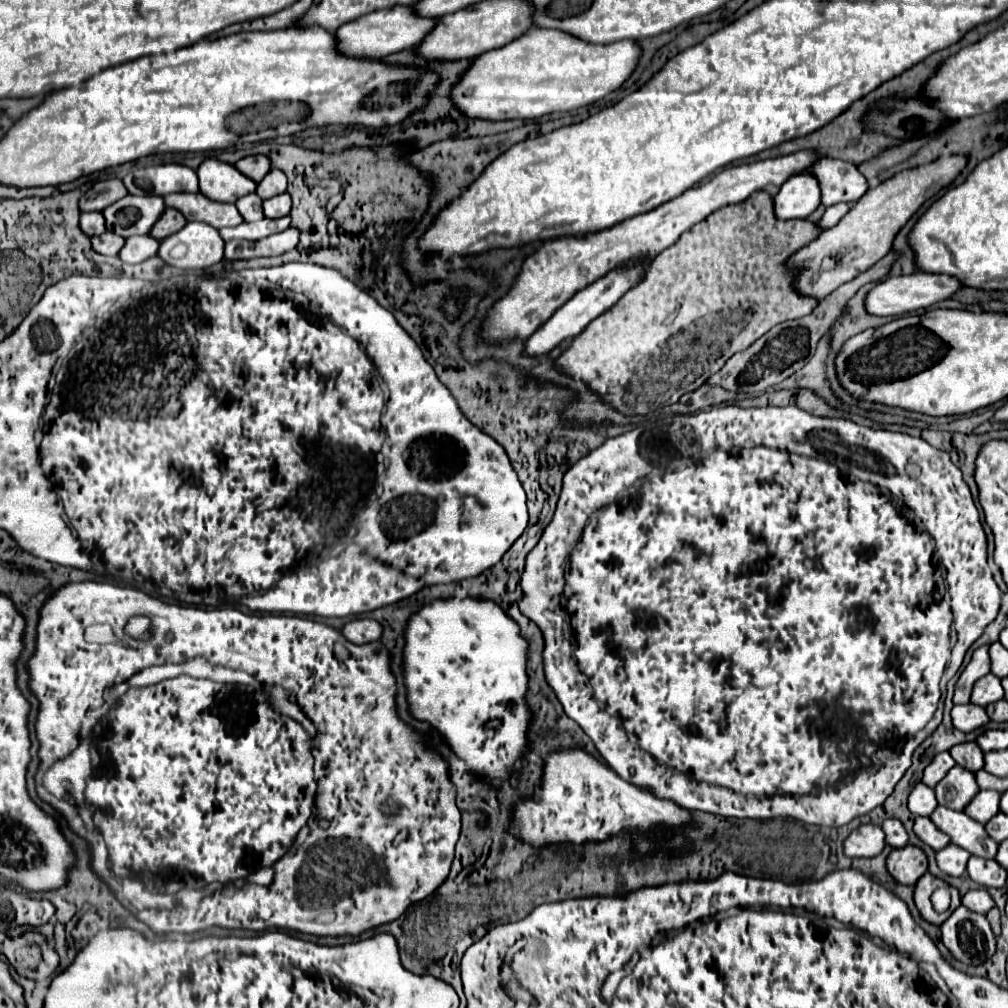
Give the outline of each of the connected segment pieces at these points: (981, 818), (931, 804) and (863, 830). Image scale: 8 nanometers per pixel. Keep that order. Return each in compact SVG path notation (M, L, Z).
M981 790L965 808L965 814L981 824L987 824L999 812L999 794L993 790Z
M917 784L909 794L909 812L913 816L929 816L937 808L935 792L925 784Z
M877 824L855 828L843 842L843 852L849 858L873 858L885 846L885 834Z

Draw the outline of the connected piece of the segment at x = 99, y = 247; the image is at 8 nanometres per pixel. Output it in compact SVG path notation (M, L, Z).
M105 232L101 236L93 236L91 238L91 246L97 254L103 254L103 256L117 256L119 250L123 248L125 240L113 232Z

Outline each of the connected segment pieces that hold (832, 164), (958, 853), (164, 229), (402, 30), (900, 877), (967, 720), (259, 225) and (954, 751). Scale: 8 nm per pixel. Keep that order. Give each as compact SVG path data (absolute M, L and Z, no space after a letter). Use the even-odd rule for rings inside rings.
M819 158L807 168L807 172L819 182L823 206L857 202L869 188L857 166L839 159Z
M949 844L937 852L937 866L941 868L941 872L949 876L963 876L967 860L969 860L969 852L957 848L955 844Z
M167 208L167 210L163 212L163 216L161 216L161 218L155 222L155 226L151 228L149 236L153 236L155 240L163 240L163 238L167 238L167 236L179 232L185 224L187 224L187 220L185 220L185 216L181 216L181 212L173 210L173 208Z
M393 6L387 10L377 10L373 14L365 14L357 20L351 20L335 30L335 44L343 56L363 56L363 58L383 58L393 52L401 52L405 48L413 48L425 38L425 34L433 28L435 18L421 18L409 6Z
M917 846L893 850L887 858L887 870L897 882L905 886L915 886L917 880L927 872L927 856Z
M975 704L953 706L951 718L953 718L955 728L959 728L961 732L973 732L973 730L977 730L977 728L981 728L989 722L989 716L987 716L985 708L975 706Z
M263 218L259 222L253 222L253 224L239 224L237 228L223 228L219 230L221 238L227 242L227 240L233 240L233 238L239 238L239 240L249 240L249 242L255 242L255 240L261 240L261 238L267 238L271 234L277 234L277 232L283 232L285 228L289 228L289 218L281 218L281 220L269 220L269 218Z
M965 742L965 744L957 744L949 750L949 754L953 756L953 760L963 766L969 772L977 772L983 768L983 752L977 748L975 742Z

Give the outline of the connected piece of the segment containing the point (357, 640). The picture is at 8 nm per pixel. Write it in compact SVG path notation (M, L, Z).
M359 618L359 620L351 620L343 626L343 634L347 640L351 640L353 644L367 644L367 642L375 642L381 638L383 626L377 620L371 618Z

